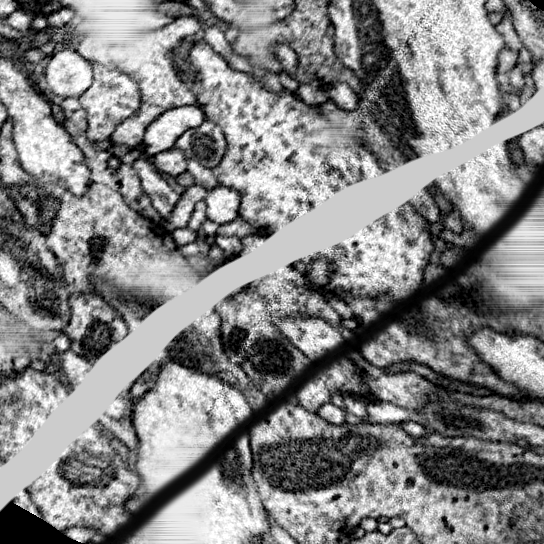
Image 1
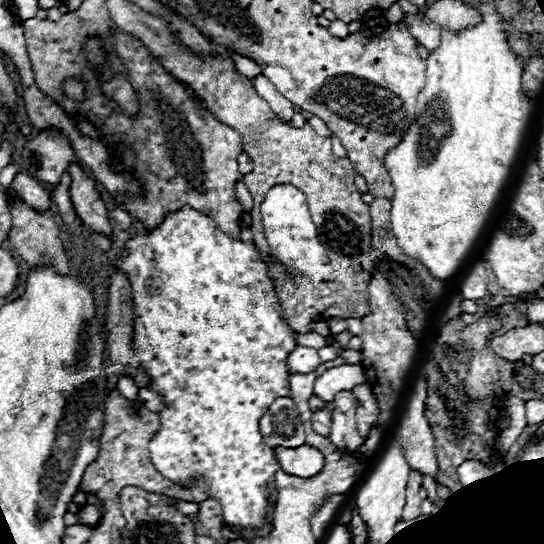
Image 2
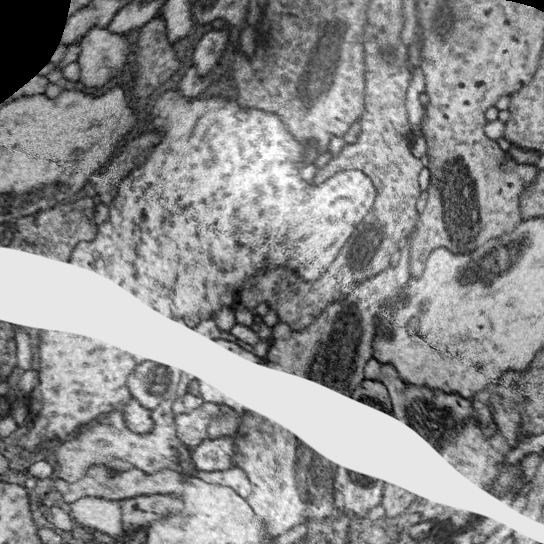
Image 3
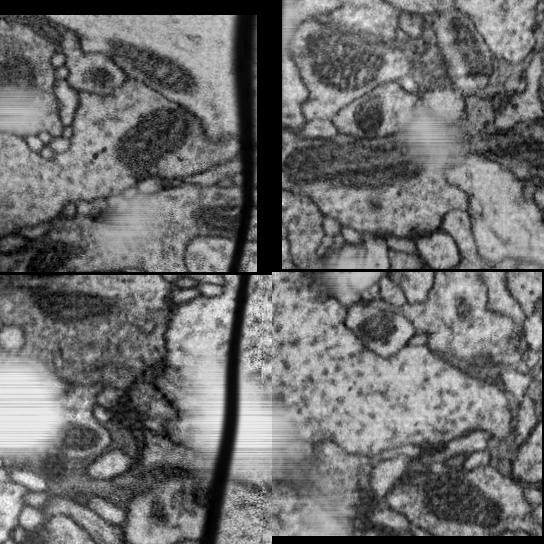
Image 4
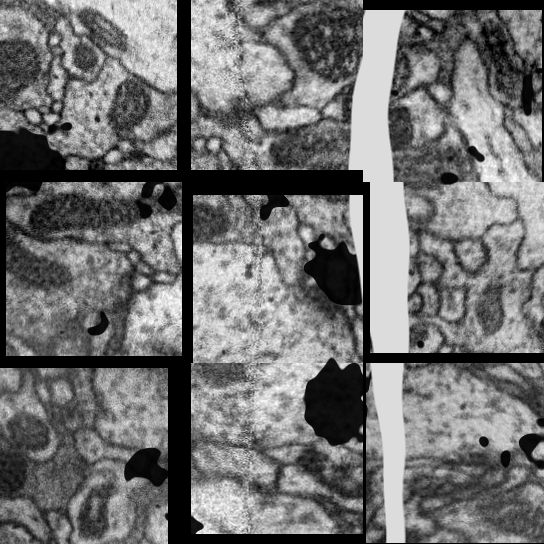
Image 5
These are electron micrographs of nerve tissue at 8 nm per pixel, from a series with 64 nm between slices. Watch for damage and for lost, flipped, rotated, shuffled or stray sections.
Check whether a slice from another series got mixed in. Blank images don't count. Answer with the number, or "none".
none

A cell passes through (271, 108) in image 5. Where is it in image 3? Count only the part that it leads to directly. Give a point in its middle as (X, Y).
(371, 372)

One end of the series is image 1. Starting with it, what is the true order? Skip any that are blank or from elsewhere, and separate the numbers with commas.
1, 2, 3, 4, 5

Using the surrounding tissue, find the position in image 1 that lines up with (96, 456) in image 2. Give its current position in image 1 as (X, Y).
(332, 16)

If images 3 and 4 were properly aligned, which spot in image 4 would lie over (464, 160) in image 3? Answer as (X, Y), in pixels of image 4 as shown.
(104, 155)

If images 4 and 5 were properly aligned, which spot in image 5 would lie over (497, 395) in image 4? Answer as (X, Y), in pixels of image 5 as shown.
(528, 412)

